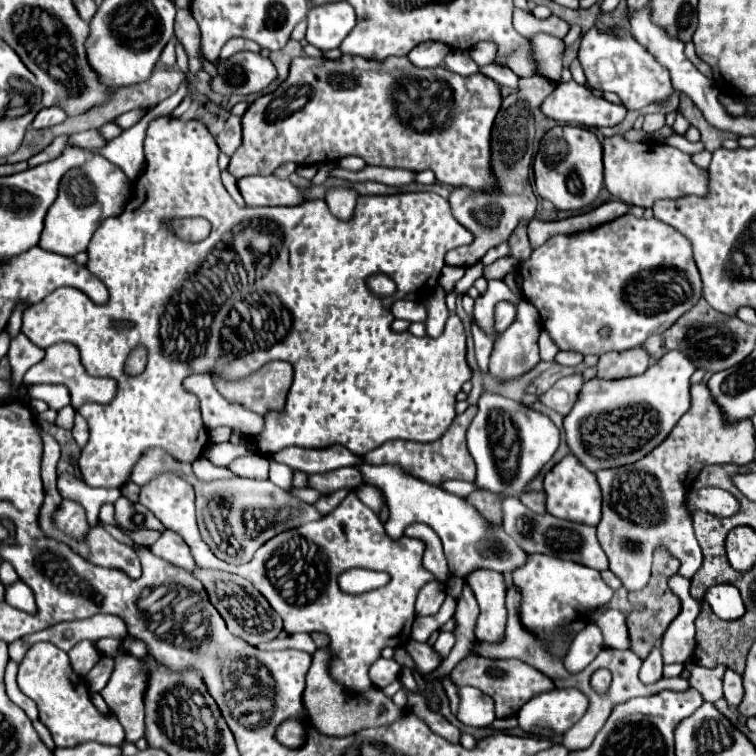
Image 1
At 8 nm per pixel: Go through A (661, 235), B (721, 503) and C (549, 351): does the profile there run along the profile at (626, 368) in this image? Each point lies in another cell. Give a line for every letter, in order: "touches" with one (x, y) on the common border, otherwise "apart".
A: touches (619, 351)
B: apart
C: apart

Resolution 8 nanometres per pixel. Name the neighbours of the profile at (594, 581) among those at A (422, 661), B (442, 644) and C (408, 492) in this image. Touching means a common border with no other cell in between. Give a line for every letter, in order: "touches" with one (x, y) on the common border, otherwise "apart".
A: apart
B: apart
C: touches (521, 565)

